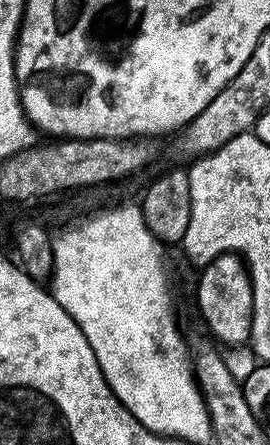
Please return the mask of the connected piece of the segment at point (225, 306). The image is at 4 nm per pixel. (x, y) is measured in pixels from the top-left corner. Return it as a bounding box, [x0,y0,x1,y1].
[198,252,254,345]

